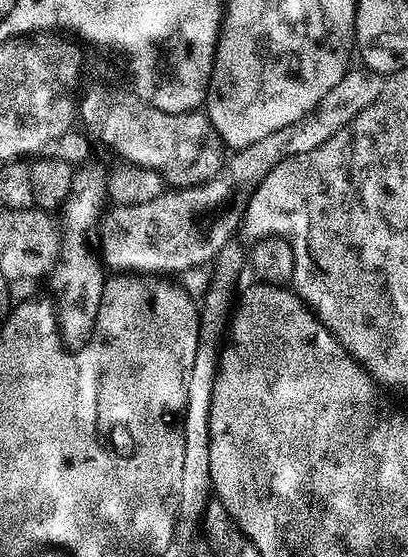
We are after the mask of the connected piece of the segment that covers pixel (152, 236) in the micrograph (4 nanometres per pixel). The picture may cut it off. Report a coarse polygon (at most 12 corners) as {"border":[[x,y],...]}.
{"border":[[348,68],[314,113],[238,150],[218,179],[115,205],[97,225],[119,275],[178,275],[229,245],[211,220],[286,157],[379,98]]}

